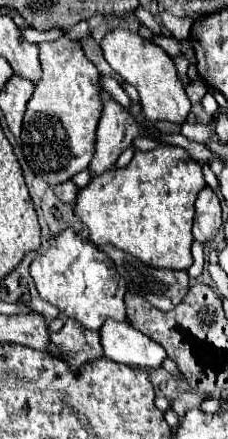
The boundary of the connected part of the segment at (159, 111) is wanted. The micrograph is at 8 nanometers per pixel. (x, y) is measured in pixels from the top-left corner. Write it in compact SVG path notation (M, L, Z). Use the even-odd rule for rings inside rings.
M118 28L118 30L112 30L106 34L106 38L102 40L102 50L104 50L104 58L108 60L112 70L138 90L142 118L146 122L150 122L150 124L156 124L156 122L184 124L184 120L190 112L190 100L186 96L184 86L180 84L172 58L162 48L158 48L152 40L140 38L134 32Z

